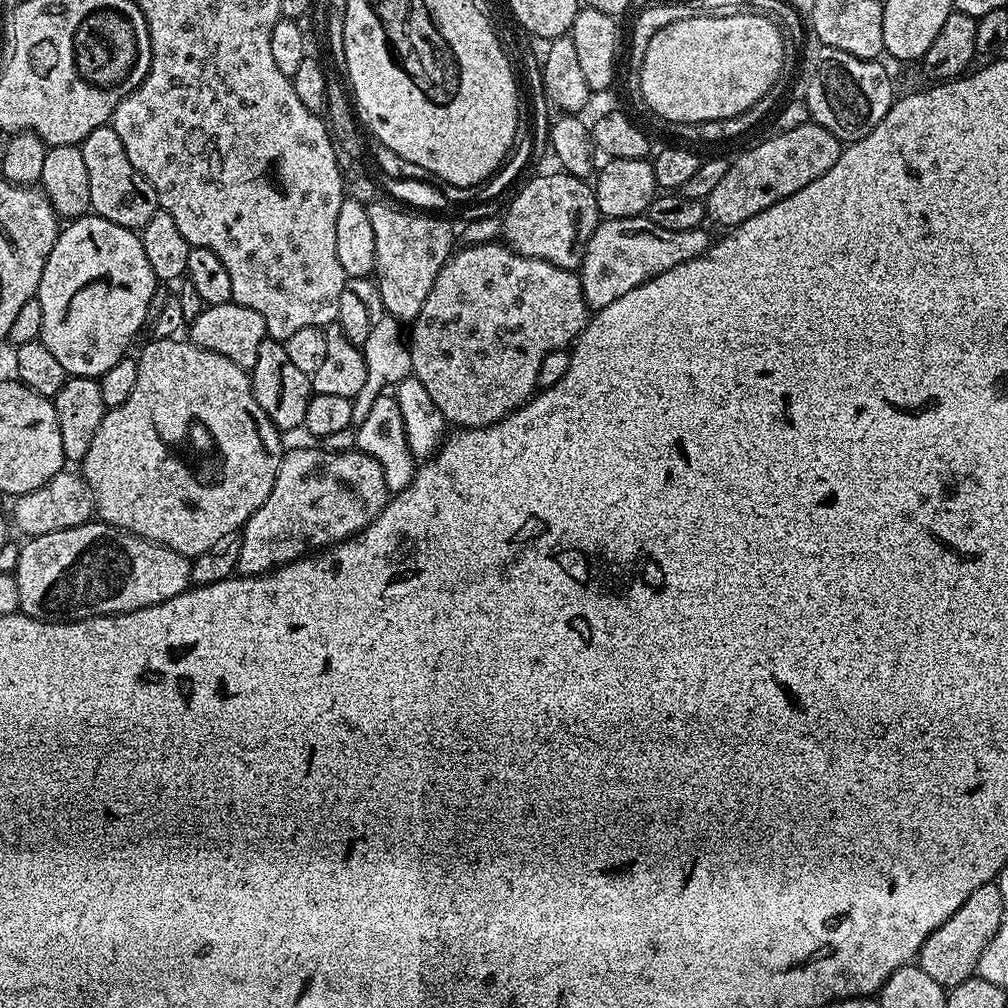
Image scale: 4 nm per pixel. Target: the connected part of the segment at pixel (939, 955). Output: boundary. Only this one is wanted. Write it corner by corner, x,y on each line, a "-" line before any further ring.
999,883
983,884
942,922
926,938
926,942
920,947
918,963
934,982
941,984
946,990
956,988
964,980
973,979
977,975
979,958
982,957
983,950
1000,925
1006,920
1006,909
1002,906
1002,890

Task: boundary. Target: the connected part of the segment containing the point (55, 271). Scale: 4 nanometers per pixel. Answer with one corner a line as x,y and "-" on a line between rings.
95,214
79,216
76,220
65,223
61,227
60,234
54,242
54,250
50,250
50,258
46,258
46,266
42,270
40,285
34,297
42,306
42,330
40,331
39,340
46,346
46,350
50,350
50,354
54,354
54,358
58,358
58,363
62,365
62,370
66,370
69,377
91,376
99,378
104,375
106,370
110,370
110,366
114,366
114,362
125,359
127,352
124,351
131,346
132,339
139,334
144,320
146,324
149,319
148,307
150,306
150,298
157,287
158,281
154,270
150,270
150,262
146,259
146,250
142,250
142,242
133,229
123,228

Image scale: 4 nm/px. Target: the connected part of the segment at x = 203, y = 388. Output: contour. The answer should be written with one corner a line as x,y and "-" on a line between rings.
152,338
152,341
141,350
140,356
135,357
135,362
138,366
138,382
134,382
134,390
122,406
105,411
102,426
98,426
98,431
94,433
94,442
90,442
90,450
86,450
86,458
82,462
82,475
92,491
95,515
103,523
112,524
126,532
135,532
136,535
151,540
153,544
161,544
178,554
195,558
198,554
210,550
210,546
216,545
221,538
226,538
226,534
240,532
254,514
254,510
258,510
258,506
266,502
274,486
274,478
278,474
282,455
282,433
270,422
262,406
258,406
252,393
249,373
222,354
200,348
184,338

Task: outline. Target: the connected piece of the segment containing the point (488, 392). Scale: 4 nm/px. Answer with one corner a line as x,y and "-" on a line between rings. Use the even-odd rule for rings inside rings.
500,242
469,244
461,247
461,249
461,252
460,249
453,251
452,255
448,257
448,261
442,266
442,270
438,274
438,278
434,278
434,286
430,290
426,302
422,302
422,310
417,314
416,319
411,321
412,375
415,376
418,382
422,382
422,386
426,386
431,400
434,401
434,406
438,406
438,410
444,415
445,421
449,425
456,424
452,426
460,430
465,428
488,428
492,424
500,423
505,416
509,416
511,412
515,412
516,409
532,399
538,388
536,379
544,356
548,352
567,349
576,337
584,331
585,328
580,325
584,295
582,294
580,277
573,269
559,268
538,258
517,256
511,248

